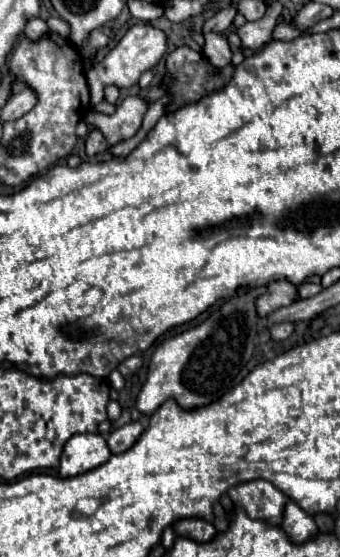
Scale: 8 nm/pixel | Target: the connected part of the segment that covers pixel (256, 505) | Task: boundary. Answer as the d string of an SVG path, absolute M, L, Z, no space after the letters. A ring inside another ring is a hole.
M265 479L239 483L229 489L229 497L237 507L245 509L249 517L253 519L263 517L269 523L281 521L281 513L287 503L287 497Z

